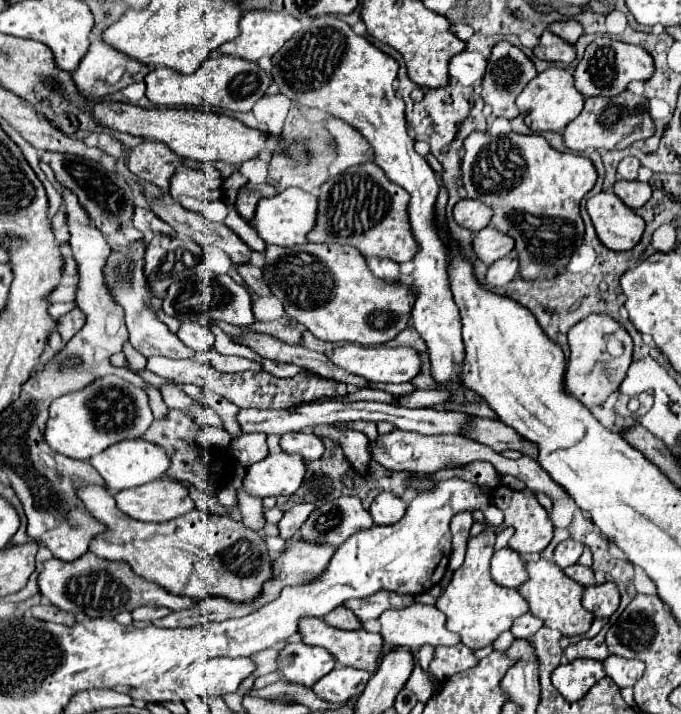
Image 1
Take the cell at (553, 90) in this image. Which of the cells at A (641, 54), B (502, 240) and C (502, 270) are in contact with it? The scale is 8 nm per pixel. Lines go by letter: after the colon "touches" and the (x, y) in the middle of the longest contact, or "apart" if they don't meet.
A: touches (575, 86)
B: apart
C: apart

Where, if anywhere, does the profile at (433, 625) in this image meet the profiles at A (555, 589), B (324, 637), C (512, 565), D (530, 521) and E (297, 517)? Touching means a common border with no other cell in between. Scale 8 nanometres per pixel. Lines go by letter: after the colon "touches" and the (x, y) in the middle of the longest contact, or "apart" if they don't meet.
A: apart
B: touches (382, 638)
C: apart
D: apart
E: apart

